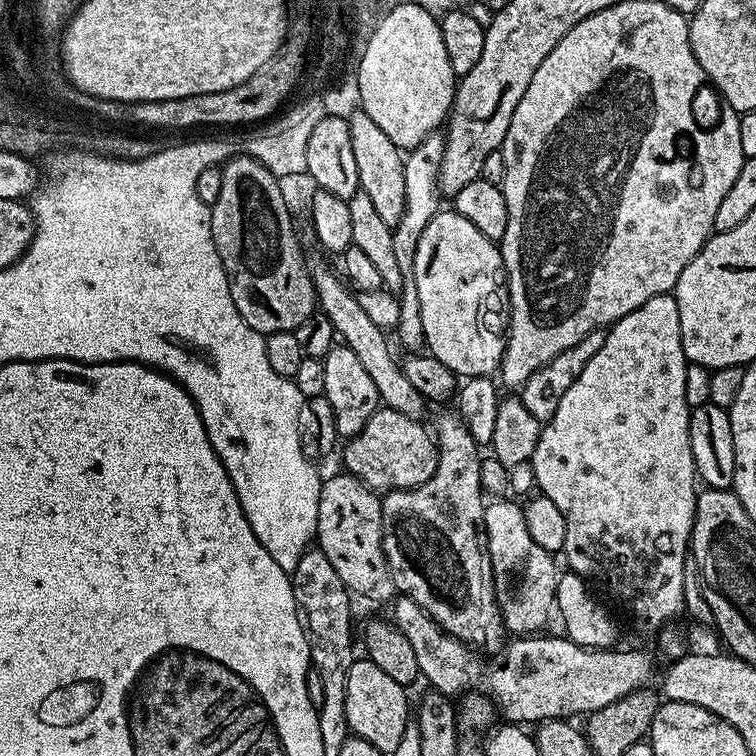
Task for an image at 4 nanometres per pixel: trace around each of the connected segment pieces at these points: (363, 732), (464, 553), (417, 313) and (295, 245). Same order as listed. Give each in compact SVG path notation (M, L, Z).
M366 658L353 659L346 678L346 722L351 735L378 746L391 754L410 722L410 704L405 685L394 682L384 671Z
M450 410L439 418L434 434L439 448L439 464L431 478L417 488L389 492L380 501L385 561L395 591L418 602L421 610L441 630L473 650L499 653L505 643L506 629L494 594L488 539L484 533L486 499L481 482L480 446L470 437L459 415Z
M433 134L425 138L417 148L411 149L404 157L404 177L406 178L406 210L402 210L402 218L392 229L394 238L394 255L399 269L404 275L404 290L399 293L400 321L396 324L396 336L400 344L408 350L420 350L425 347L422 330L422 306L418 306L418 290L414 282L414 253L418 250L418 238L422 238L422 230L441 211L442 197L436 187L436 171L440 168L444 153L444 136Z
M236 154L223 165L222 194L218 194L218 202L214 202L210 206L214 246L218 250L218 254L224 263L224 269L228 275L230 294L234 298L234 306L238 306L238 314L242 314L246 326L250 326L256 332L261 334L267 334L269 332L295 332L296 327L302 322L306 322L306 318L311 316L318 308L316 291L312 285L310 264L307 259L304 261L304 252L300 249L300 240L296 237L295 230L292 229L292 216L288 213L288 204L284 201L284 192L280 189L280 184L281 181L278 177L276 177L276 175L274 175L274 173L272 173L264 164L261 164L260 161L255 160L253 156L247 154Z

